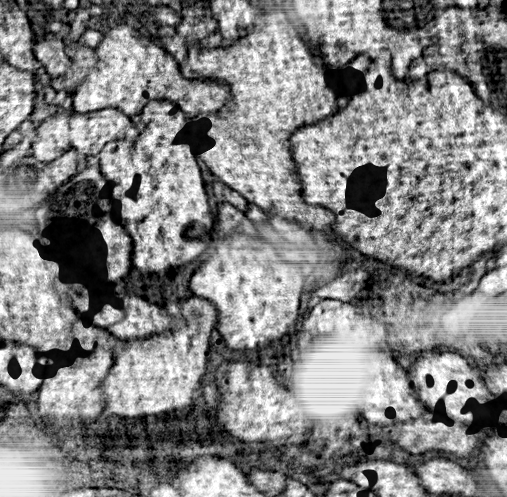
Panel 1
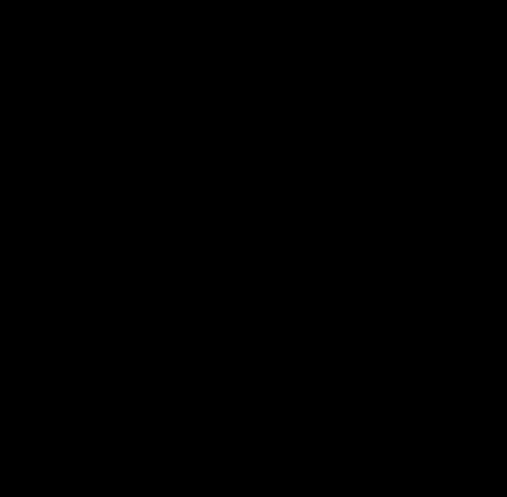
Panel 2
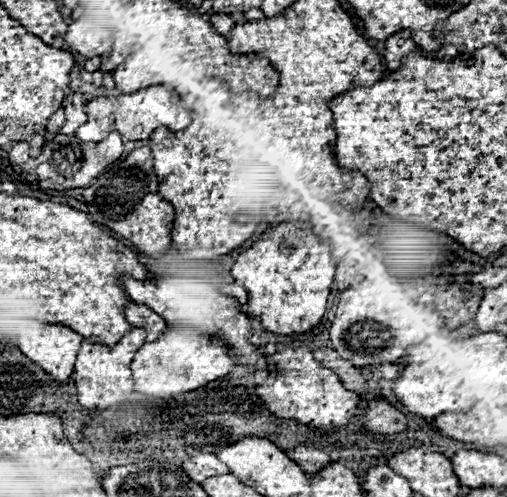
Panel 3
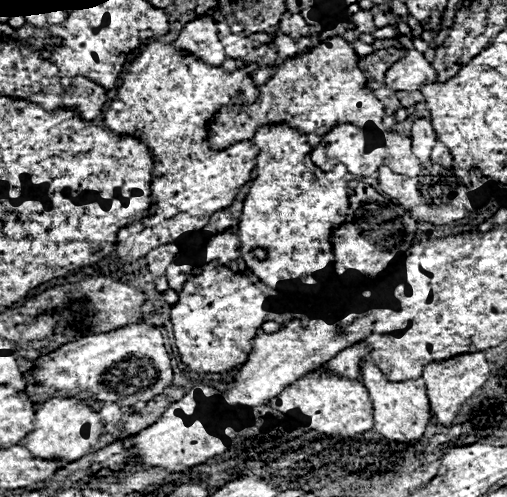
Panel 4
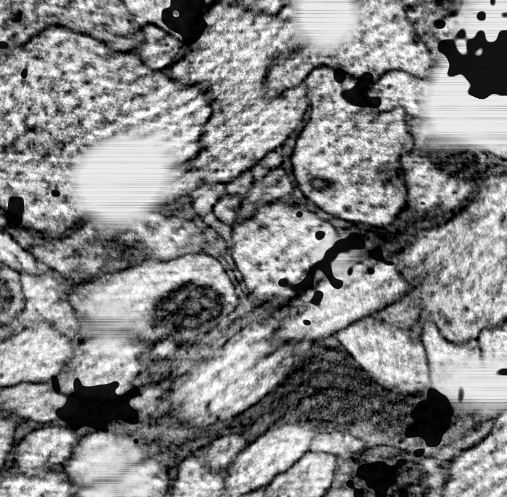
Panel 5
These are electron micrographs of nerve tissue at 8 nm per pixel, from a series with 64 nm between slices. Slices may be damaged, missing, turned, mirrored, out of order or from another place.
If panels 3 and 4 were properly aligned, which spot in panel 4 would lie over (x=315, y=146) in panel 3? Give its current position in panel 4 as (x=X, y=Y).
(x=174, y=192)

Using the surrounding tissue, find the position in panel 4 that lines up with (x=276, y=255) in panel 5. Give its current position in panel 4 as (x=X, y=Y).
(x=212, y=329)

